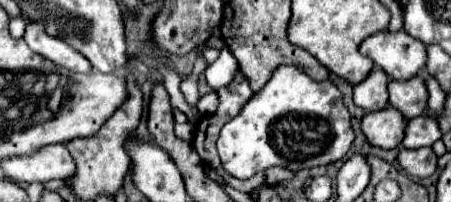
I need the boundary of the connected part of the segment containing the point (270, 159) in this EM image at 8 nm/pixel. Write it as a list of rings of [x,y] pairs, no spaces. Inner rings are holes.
[[[281,65],[277,67],[277,71],[273,71],[269,83],[265,83],[261,91],[253,93],[253,97],[239,111],[239,115],[233,117],[229,123],[225,123],[217,139],[217,151],[223,161],[223,169],[227,173],[231,173],[237,179],[249,179],[257,171],[263,171],[273,165],[285,167],[289,171],[299,171],[299,169],[335,163],[345,157],[353,139],[355,133],[351,129],[351,115],[343,103],[343,93],[329,79],[313,81],[297,67]]]

